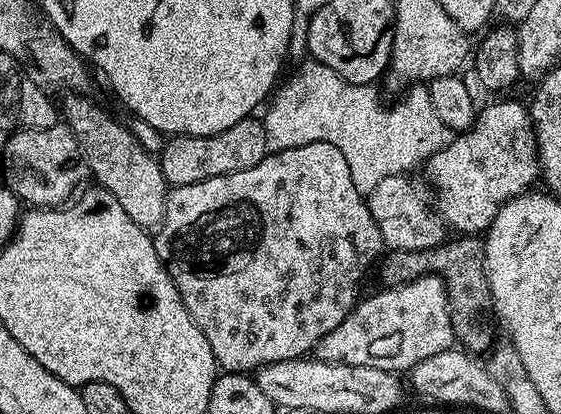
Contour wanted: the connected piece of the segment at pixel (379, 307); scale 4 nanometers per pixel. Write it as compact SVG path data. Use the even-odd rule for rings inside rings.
M425 274L402 286L381 288L370 298L362 297L339 328L331 328L327 336L319 339L315 354L323 362L398 371L450 349L454 342L445 284L437 275Z

